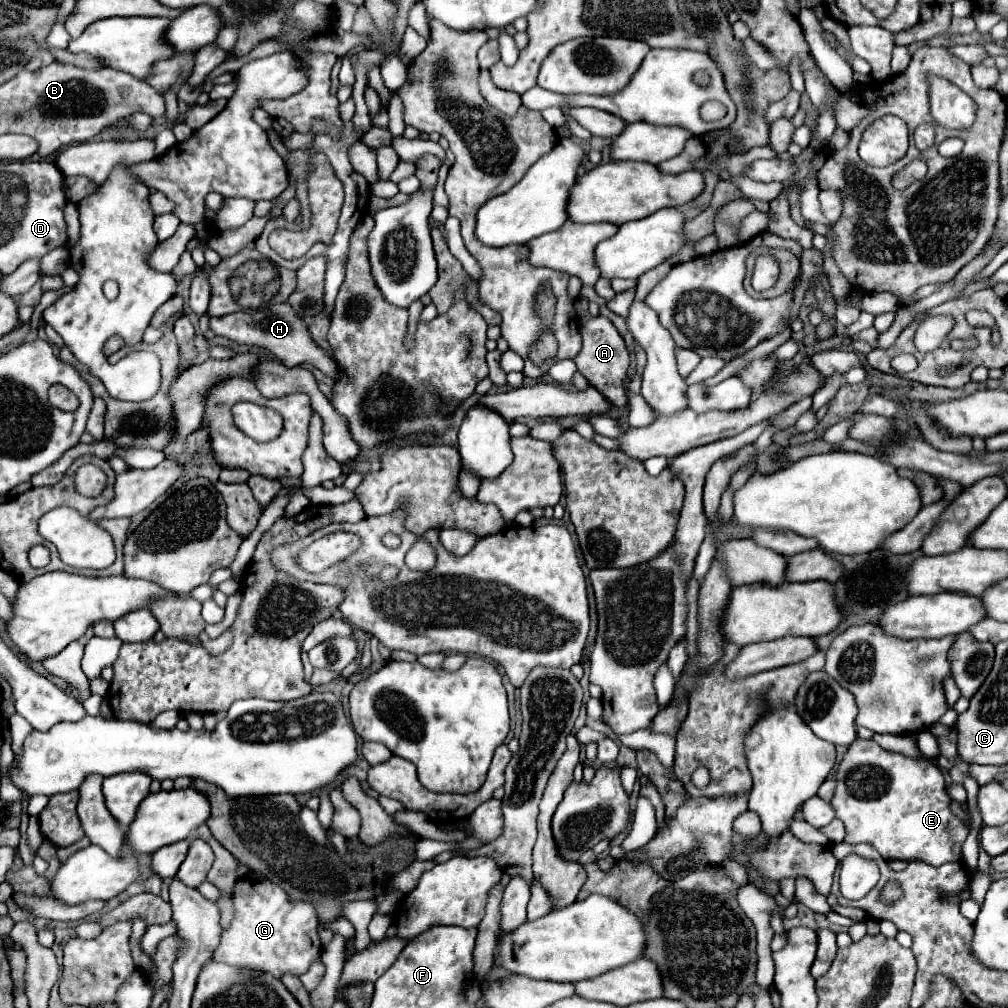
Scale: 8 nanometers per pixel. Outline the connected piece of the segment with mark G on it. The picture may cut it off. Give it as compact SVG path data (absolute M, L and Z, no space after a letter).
M239 878L233 888L233 908L235 908L235 916L229 928L223 930L221 942L213 952L215 962L225 962L231 966L249 968L257 972L271 972L275 978L281 978L285 972L301 976L311 966L311 962L315 962L321 956L321 942L317 934L317 926L319 926L317 910L313 910L313 904L289 900L289 894L277 884L273 884L271 880L261 882L255 878Z

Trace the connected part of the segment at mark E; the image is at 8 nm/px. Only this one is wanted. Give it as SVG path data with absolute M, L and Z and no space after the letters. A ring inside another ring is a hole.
M857 738L843 754L835 772L837 788L831 800L837 818L845 824L847 844L871 844L885 860L921 860L931 866L943 866L947 862L961 860L961 848L969 836L965 820L957 818L951 810L951 798L945 788L945 778L939 766L931 760L909 760L903 754L887 752L873 740Z

